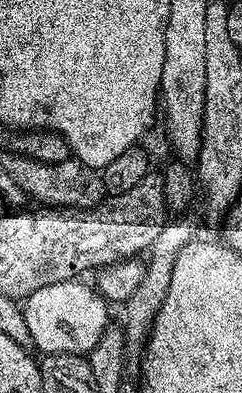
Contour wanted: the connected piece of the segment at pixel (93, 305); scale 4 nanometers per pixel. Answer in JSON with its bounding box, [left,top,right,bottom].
[22,281,109,355]

